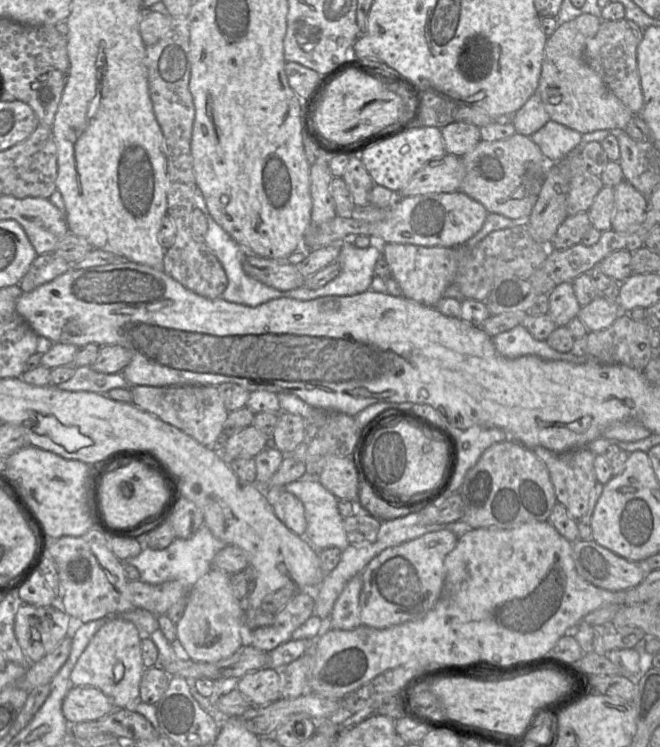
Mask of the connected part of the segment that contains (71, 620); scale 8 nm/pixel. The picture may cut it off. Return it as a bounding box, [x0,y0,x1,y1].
[14,602,82,663]

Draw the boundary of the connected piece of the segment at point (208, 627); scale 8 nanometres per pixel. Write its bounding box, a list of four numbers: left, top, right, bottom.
[176,569,253,662]

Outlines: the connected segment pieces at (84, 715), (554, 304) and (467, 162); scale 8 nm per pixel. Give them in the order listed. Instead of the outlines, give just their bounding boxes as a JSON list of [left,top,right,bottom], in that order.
[[62,686,115,725],[548,282,581,327],[459,133,555,222]]

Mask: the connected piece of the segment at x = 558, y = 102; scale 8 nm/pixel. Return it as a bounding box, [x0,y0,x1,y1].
[537,13,633,134]

